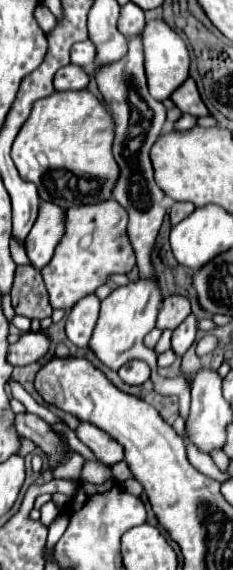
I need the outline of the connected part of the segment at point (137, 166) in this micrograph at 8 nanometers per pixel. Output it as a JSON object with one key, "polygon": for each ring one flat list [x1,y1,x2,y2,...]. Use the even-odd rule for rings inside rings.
{"polygon":[[139,35,131,37,125,59,121,63,113,63,113,67,105,67,105,71,95,71,95,79,103,95,103,103,115,123,113,155,119,163,119,179,113,189,113,199,129,213,127,233,137,255,139,277,157,279,157,273,151,263,151,253,153,253,163,217,167,213,167,205,165,205,167,197,153,179,149,149,153,147,153,143,163,131,165,107,159,101,155,101,147,91,147,79,145,79,145,69,143,69,143,55,141,55,141,37]]}

